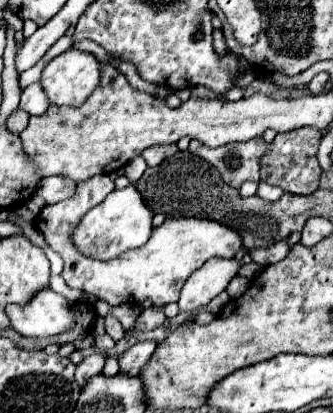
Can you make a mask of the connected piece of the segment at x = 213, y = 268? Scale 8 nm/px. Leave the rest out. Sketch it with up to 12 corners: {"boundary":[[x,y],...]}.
{"boundary":[[213,258],[189,276],[181,310],[209,304],[237,276],[241,260]]}

